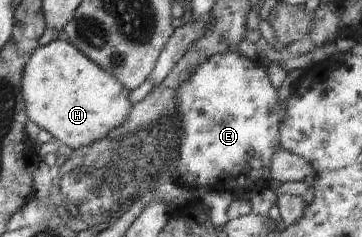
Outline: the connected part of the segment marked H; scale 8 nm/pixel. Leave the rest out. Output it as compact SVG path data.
M65 39L38 46L29 55L21 75L26 119L73 150L93 145L127 121L132 107L129 93L111 73L103 71Z

